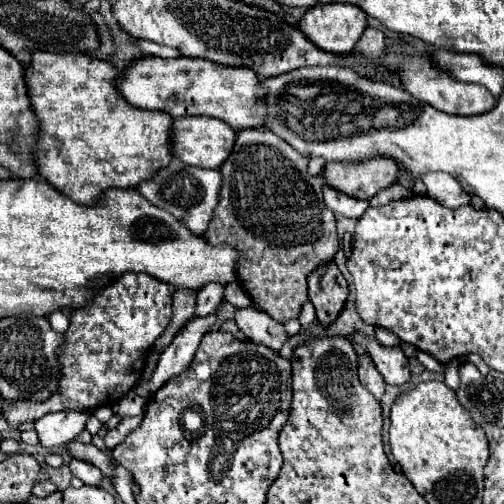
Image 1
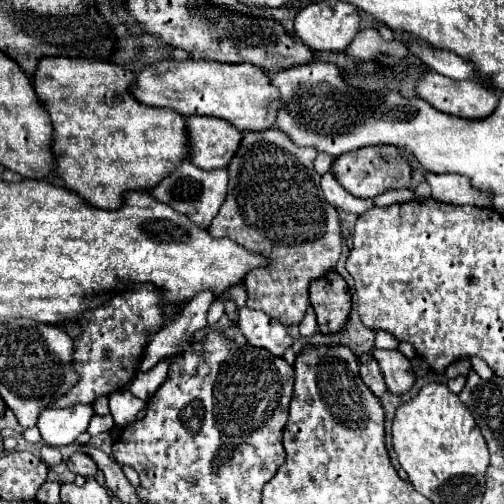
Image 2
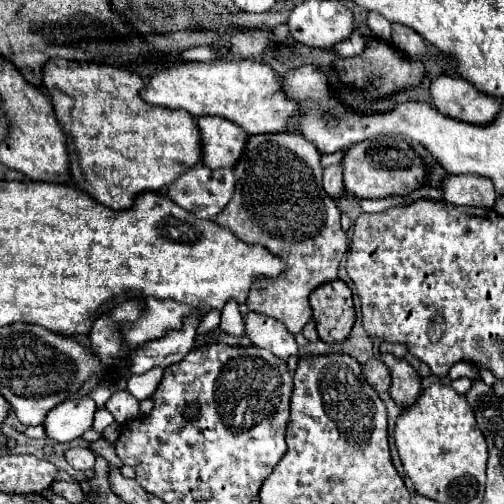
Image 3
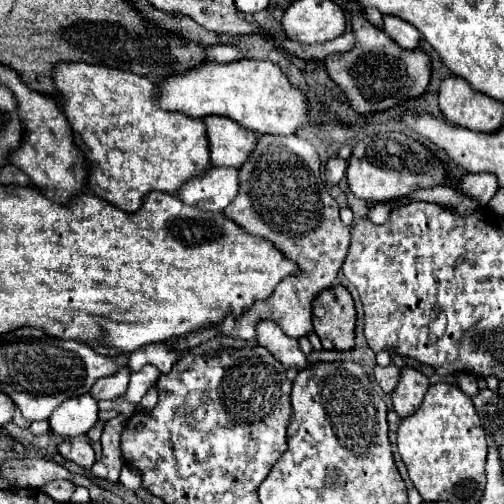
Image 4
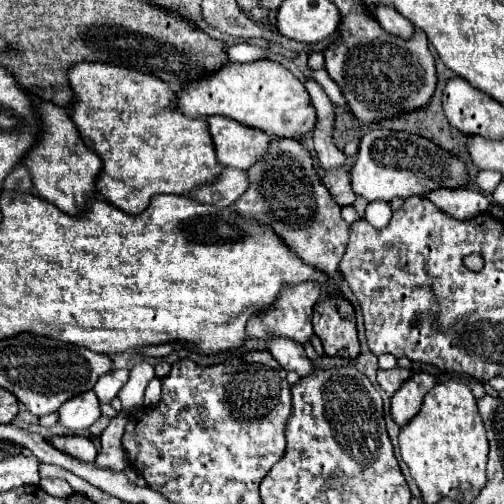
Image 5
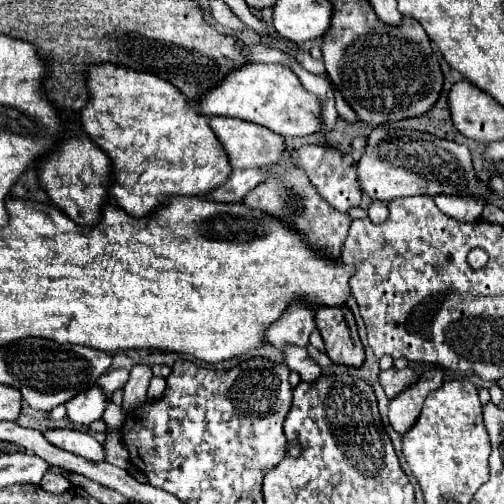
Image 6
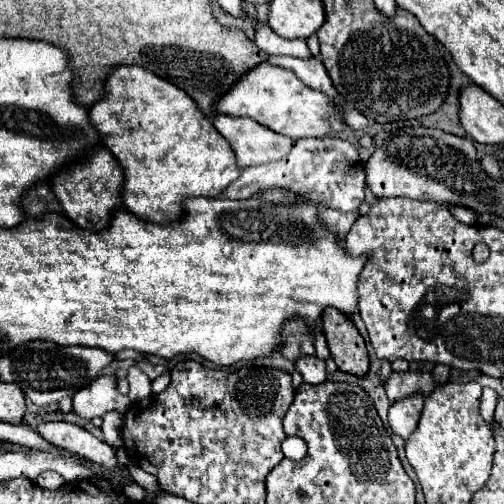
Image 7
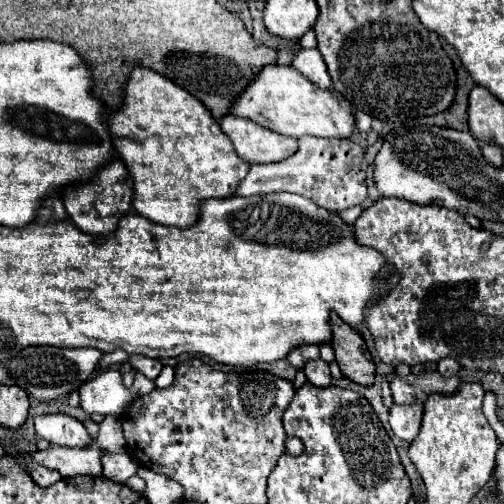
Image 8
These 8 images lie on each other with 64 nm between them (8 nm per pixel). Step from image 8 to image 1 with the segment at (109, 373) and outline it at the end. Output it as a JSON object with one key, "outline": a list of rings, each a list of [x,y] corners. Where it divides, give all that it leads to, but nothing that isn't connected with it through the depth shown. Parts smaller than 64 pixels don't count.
{"outline":[[[56,412],[36,420],[36,432],[44,448],[56,448],[72,442],[86,426],[88,412]]]}

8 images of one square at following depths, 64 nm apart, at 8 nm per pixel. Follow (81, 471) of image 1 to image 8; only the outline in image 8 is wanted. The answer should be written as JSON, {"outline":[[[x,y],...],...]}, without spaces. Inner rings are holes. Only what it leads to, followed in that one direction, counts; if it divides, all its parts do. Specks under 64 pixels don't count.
{"outline":[[[48,414],[48,416],[38,416],[34,424],[36,424],[36,434],[48,440],[52,446],[86,448],[88,444],[92,444],[92,436],[76,418],[64,414]],[[104,452],[104,456],[100,456],[102,462],[102,476],[106,480],[111,480],[116,483],[124,484],[130,476],[136,474],[138,464],[124,452],[124,454],[112,454],[112,452]]]}

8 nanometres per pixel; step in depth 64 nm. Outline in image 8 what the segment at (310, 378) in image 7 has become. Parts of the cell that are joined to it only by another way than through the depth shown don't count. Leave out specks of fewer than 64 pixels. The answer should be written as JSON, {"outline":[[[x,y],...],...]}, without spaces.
{"outline":[[[308,360],[308,364],[304,364],[304,374],[306,374],[306,380],[318,388],[326,388],[330,386],[332,382],[332,376],[330,376],[330,368],[328,368],[328,362],[324,360]]]}

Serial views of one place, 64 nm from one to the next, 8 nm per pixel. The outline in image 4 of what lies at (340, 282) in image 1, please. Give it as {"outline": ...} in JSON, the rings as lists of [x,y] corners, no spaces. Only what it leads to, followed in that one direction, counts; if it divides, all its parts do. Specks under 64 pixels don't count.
{"outline":[[[334,286],[316,296],[312,302],[314,308],[314,332],[318,334],[322,346],[326,350],[350,350],[354,346],[354,324],[356,324],[356,310],[350,292],[344,286]]]}

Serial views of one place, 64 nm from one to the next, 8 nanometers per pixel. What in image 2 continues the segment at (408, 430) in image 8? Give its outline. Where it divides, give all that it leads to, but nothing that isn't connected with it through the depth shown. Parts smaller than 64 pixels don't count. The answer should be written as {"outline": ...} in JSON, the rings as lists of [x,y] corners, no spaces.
{"outline":[[[372,348],[372,356],[380,364],[380,370],[384,374],[384,380],[390,392],[404,394],[412,388],[416,376],[410,366],[410,360],[400,350]]]}

